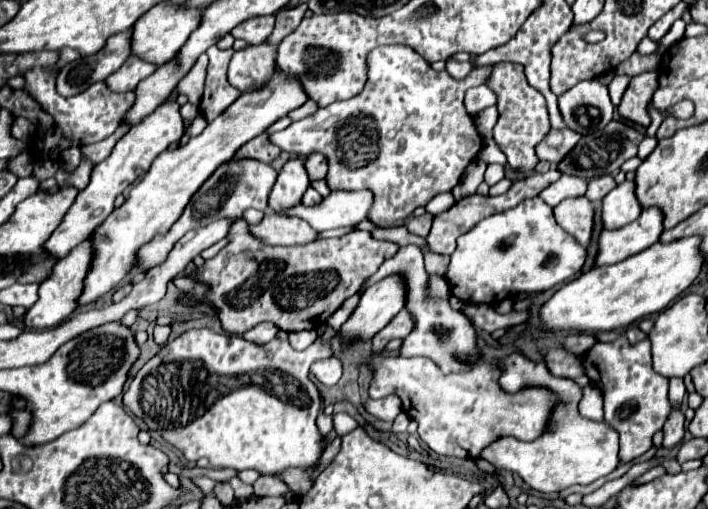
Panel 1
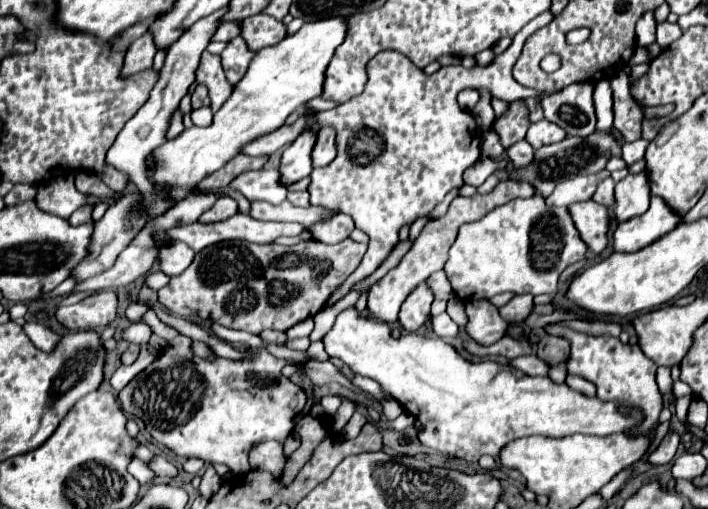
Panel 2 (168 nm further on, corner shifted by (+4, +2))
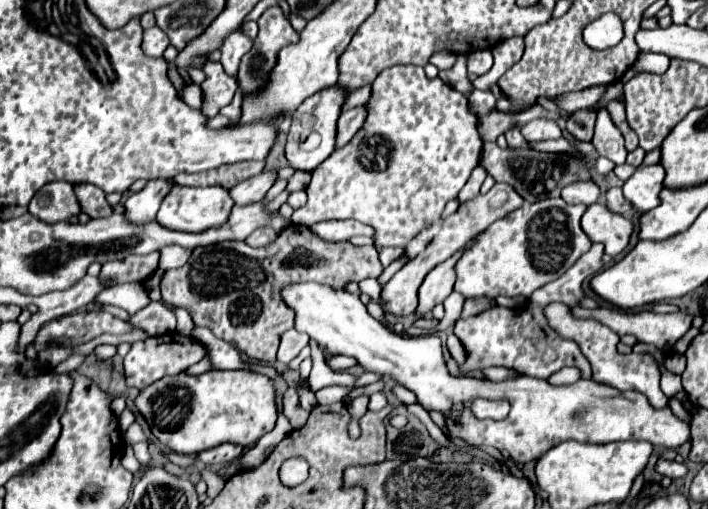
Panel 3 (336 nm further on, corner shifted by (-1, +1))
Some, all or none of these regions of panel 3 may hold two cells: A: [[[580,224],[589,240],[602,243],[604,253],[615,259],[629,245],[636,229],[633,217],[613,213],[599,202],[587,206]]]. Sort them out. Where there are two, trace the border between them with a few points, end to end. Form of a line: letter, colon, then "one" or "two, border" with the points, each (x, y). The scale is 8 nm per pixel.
A: one

